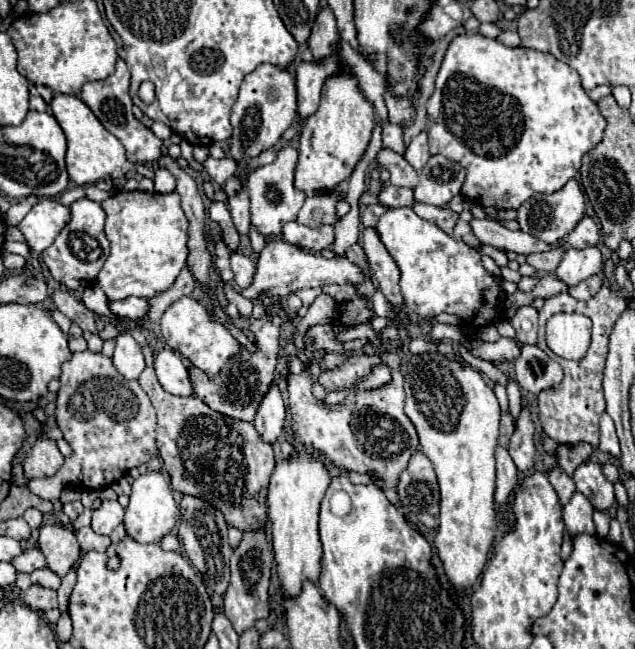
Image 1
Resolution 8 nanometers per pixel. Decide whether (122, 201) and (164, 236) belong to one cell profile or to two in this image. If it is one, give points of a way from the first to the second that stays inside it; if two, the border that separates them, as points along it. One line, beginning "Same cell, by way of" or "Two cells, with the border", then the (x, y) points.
Same cell, by way of (150, 228)

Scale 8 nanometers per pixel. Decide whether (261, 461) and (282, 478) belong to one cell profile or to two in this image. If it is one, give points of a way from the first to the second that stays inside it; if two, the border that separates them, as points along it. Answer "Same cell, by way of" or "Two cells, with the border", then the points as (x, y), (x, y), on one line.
Two cells, with the border (269, 530), (268, 505), (266, 505), (267, 494), (270, 479), (273, 475), (274, 467), (276, 467), (276, 461), (278, 458)

